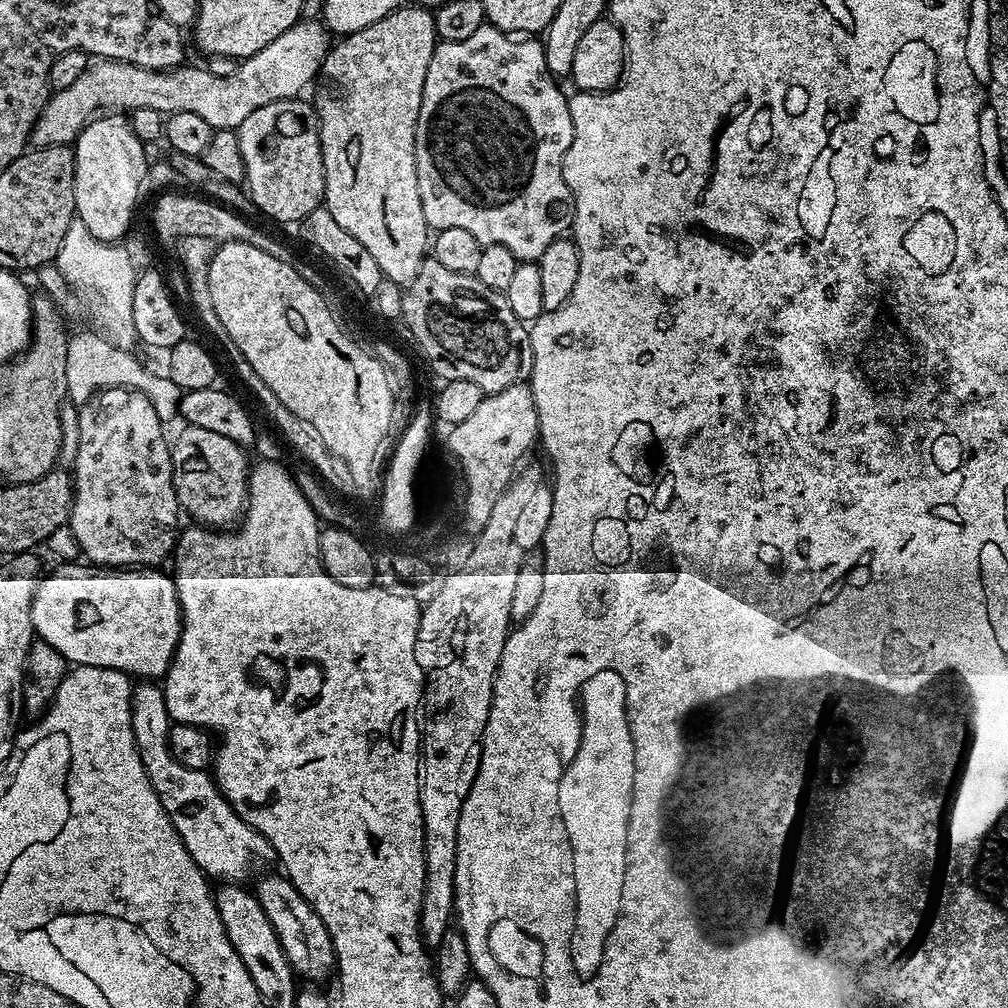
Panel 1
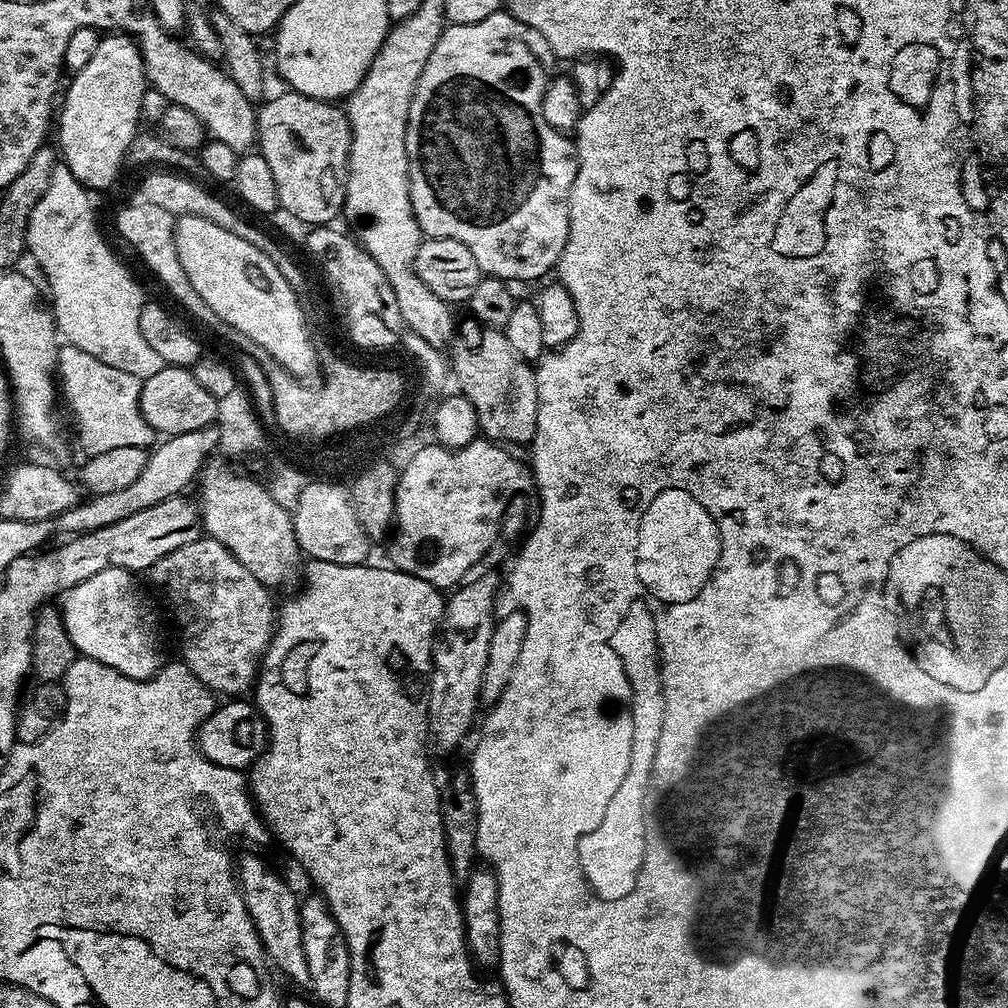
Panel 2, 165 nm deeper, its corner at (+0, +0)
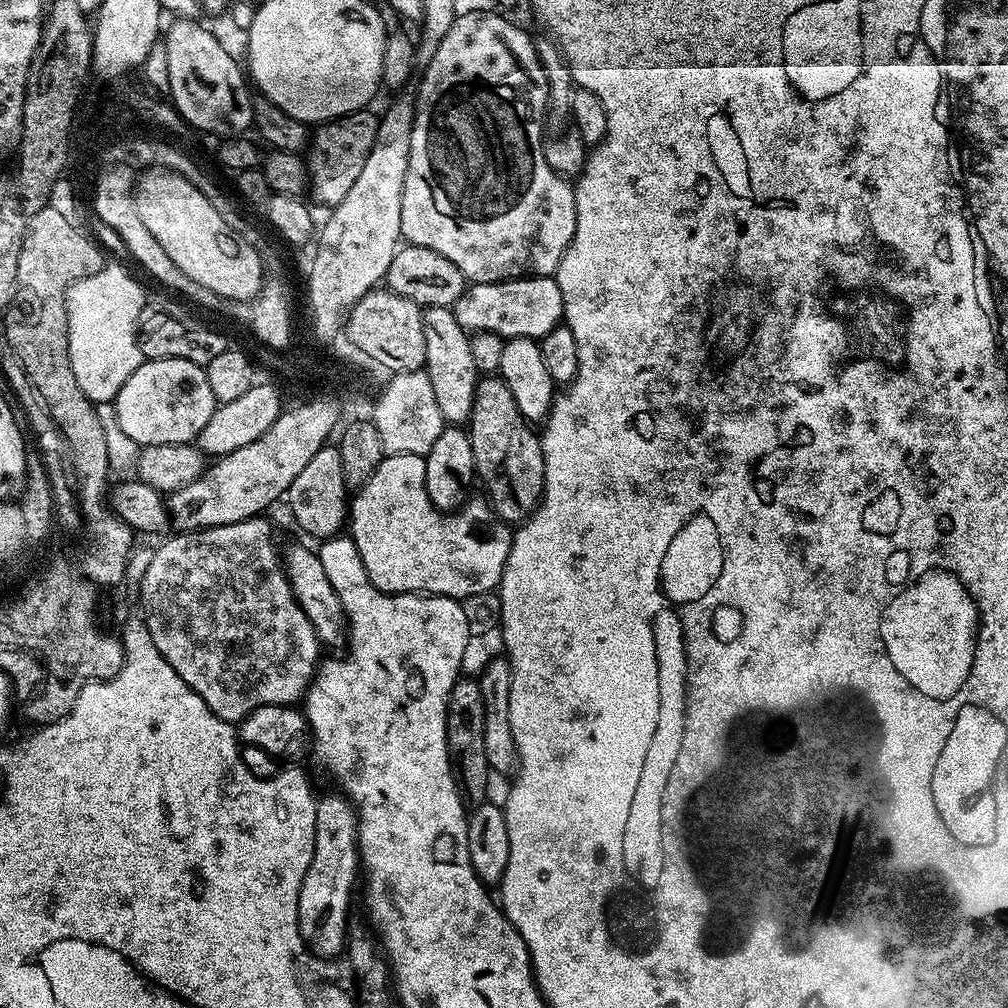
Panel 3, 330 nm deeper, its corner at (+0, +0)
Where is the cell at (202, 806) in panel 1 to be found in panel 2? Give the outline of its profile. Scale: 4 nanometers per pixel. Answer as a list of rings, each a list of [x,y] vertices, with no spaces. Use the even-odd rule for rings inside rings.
[[[248,852],[238,860],[238,883],[240,892],[244,895],[244,905],[252,919],[252,925],[260,935],[260,941],[264,947],[265,957],[270,961],[271,967],[277,973],[281,972],[288,980],[296,984],[307,986],[310,982],[310,966],[306,966],[306,950],[302,946],[302,922],[300,921],[300,900],[292,893],[292,888],[263,860],[260,856]]]

